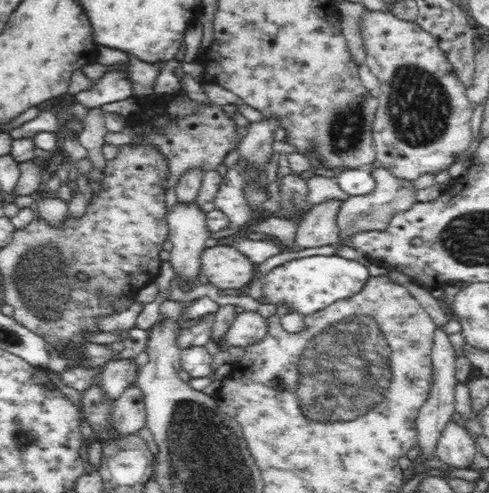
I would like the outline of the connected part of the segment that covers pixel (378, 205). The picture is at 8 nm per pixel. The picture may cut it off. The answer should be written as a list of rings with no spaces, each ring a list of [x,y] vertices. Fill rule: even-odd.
[[[378,167],[370,169],[372,178],[375,180],[375,187],[365,195],[356,195],[342,201],[340,212],[336,216],[337,233],[342,246],[349,243],[349,237],[364,230],[382,230],[386,228],[392,216],[398,212],[409,210],[416,202],[416,190],[410,181],[394,176],[388,169]]]

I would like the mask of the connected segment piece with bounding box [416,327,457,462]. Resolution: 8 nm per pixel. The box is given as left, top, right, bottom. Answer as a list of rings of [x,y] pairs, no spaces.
[[[435,327],[433,344],[430,360],[433,364],[432,388],[430,389],[428,400],[420,408],[416,420],[417,445],[420,447],[419,454],[422,455],[423,462],[432,460],[432,457],[435,456],[439,436],[455,414],[454,405],[456,399],[454,399],[454,392],[457,381],[454,378],[454,374],[455,359],[457,357],[444,329]]]

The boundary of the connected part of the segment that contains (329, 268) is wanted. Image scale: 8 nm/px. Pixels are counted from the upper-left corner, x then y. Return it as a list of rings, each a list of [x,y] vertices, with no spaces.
[[[314,255],[296,258],[272,268],[262,277],[262,300],[276,305],[290,307],[290,312],[308,316],[329,307],[333,302],[351,297],[366,284],[368,269],[356,260],[349,260],[339,255]]]

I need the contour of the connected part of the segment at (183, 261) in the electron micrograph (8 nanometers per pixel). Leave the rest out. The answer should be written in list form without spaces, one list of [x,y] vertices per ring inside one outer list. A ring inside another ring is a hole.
[[[176,204],[167,214],[168,240],[172,242],[168,260],[175,274],[177,284],[192,284],[201,272],[200,254],[209,239],[207,214],[199,205]]]

